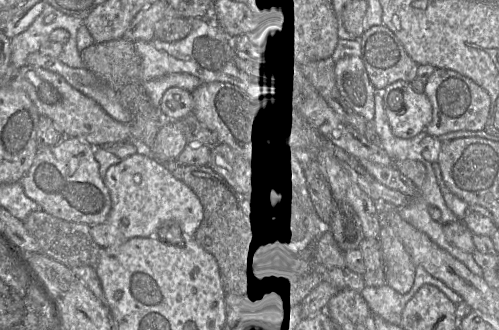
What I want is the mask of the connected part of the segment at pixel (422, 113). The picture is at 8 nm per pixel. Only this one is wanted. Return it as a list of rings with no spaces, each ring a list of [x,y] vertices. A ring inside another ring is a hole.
[[[396,81],[387,86],[382,95],[384,110],[396,137],[414,138],[432,121],[429,98],[425,93],[415,92],[410,83]]]

